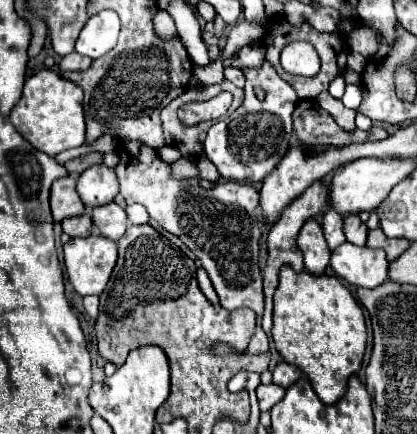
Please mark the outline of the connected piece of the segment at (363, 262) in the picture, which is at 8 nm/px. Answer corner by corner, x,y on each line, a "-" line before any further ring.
343,243
331,253
331,267
347,283
373,289
387,279
389,261
381,249

